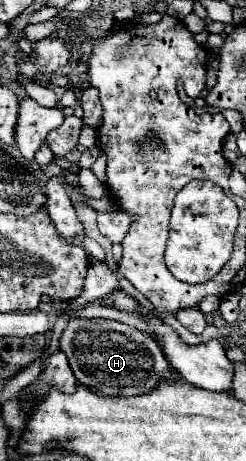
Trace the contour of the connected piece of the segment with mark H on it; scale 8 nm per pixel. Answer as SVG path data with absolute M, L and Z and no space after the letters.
M72 320L60 338L60 350L66 352L76 380L102 394L134 396L158 386L160 378L172 378L170 366L164 354L160 354L158 344L138 328L116 320Z

